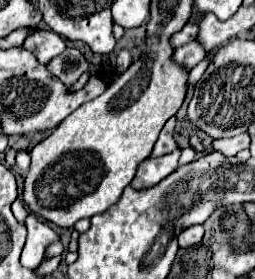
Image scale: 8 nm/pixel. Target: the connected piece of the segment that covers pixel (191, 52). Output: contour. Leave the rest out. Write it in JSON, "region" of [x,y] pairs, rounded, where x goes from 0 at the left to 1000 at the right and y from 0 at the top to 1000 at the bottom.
{"region":[[[737,151],[737,158],[706,165],[706,172],[690,172],[682,194],[675,194],[675,215],[698,222],[706,237],[722,237],[729,251],[753,251],[800,208],[808,208],[808,186],[784,172],[776,151]]]}

